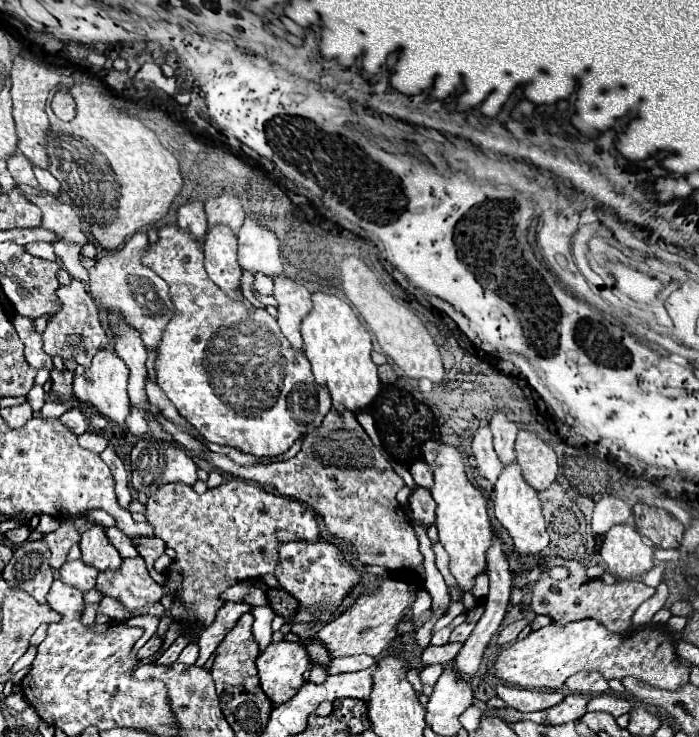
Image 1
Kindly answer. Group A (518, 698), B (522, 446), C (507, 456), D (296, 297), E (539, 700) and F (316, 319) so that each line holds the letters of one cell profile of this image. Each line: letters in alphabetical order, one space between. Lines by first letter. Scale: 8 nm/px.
A E
B
C
D
F

